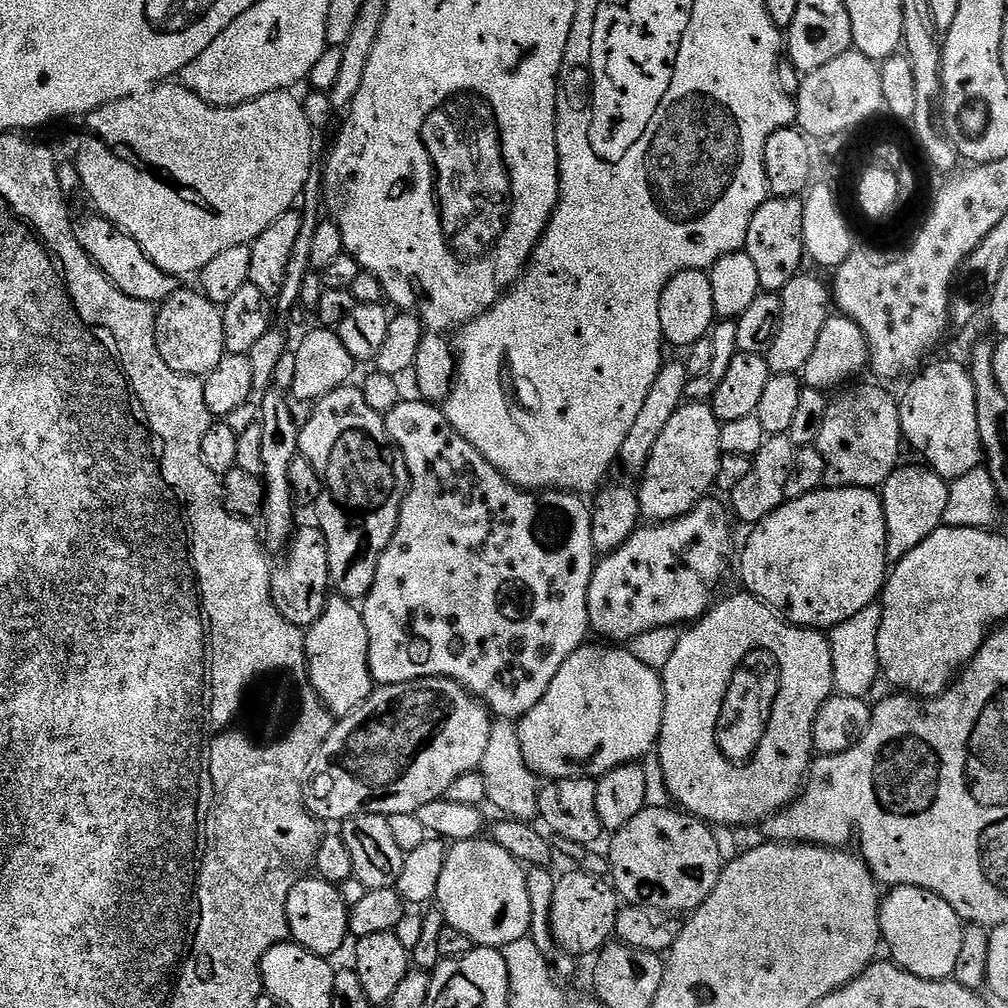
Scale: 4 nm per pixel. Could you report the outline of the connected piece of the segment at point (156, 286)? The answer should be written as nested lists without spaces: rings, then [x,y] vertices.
[[[91,215],[86,217],[81,224],[79,221],[75,225],[76,237],[82,250],[86,250],[86,254],[100,267],[102,274],[106,274],[106,278],[110,278],[110,282],[115,288],[122,290],[122,294],[126,294],[130,298],[138,298],[142,302],[150,302],[157,306],[176,293],[178,290],[177,277],[170,276],[158,266],[154,266],[154,262],[150,262],[150,258],[146,258],[142,246],[138,246],[138,242],[134,242],[134,238],[117,230],[103,216]]]

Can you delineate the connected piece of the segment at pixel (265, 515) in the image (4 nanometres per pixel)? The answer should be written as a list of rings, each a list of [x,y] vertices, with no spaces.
[[[269,390],[263,393],[262,407],[260,409],[259,424],[262,426],[262,466],[264,467],[264,510],[262,513],[262,521],[264,520],[264,528],[262,524],[262,540],[269,549],[280,548],[283,549],[288,541],[292,539],[294,531],[294,523],[292,524],[292,508],[294,509],[294,501],[292,498],[292,491],[290,490],[290,474],[288,467],[292,459],[300,451],[300,429],[301,425],[296,424],[296,416],[292,413],[292,408],[288,405],[289,397],[277,390]]]

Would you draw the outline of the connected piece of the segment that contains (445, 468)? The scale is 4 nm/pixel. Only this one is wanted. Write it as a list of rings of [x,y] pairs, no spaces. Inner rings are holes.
[[[401,399],[394,410],[384,416],[384,425],[388,437],[400,448],[408,467],[408,493],[400,507],[398,526],[392,535],[390,546],[378,562],[378,574],[374,574],[374,586],[370,586],[367,596],[362,600],[362,611],[368,635],[368,665],[373,681],[377,685],[401,684],[411,680],[421,680],[427,676],[445,676],[456,680],[467,688],[493,717],[504,722],[516,722],[538,702],[542,694],[550,690],[554,674],[577,652],[590,636],[588,627],[588,591],[592,581],[592,572],[598,563],[598,553],[592,541],[592,508],[583,495],[559,490],[521,490],[508,483],[507,478],[497,468],[490,466],[479,450],[454,430],[444,417],[443,411],[435,403],[423,399]]]

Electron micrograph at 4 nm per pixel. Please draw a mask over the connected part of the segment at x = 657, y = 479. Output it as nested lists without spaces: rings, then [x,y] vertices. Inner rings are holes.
[[[685,402],[680,409],[666,422],[662,435],[650,454],[648,464],[639,477],[638,495],[640,497],[640,514],[645,521],[663,522],[672,520],[676,516],[683,516],[685,512],[696,508],[709,495],[708,491],[716,488],[718,466],[720,465],[720,419],[714,414],[711,403]]]

